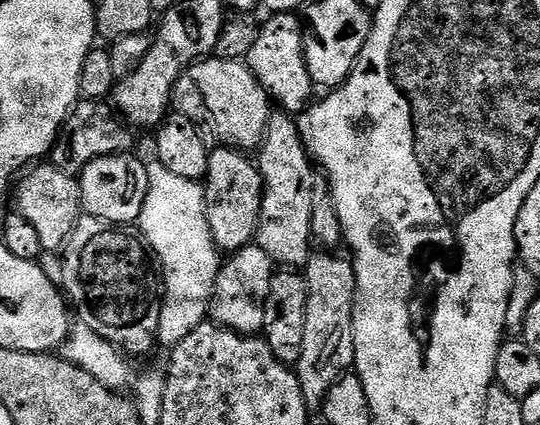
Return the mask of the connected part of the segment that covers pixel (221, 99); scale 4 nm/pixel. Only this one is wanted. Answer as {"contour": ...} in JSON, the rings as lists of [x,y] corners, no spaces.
{"contour":[[[215,56],[201,59],[189,67],[188,77],[196,80],[200,93],[212,112],[219,139],[225,145],[243,152],[257,151],[266,134],[266,125],[272,113],[270,97],[258,82],[245,61],[222,59]]]}

